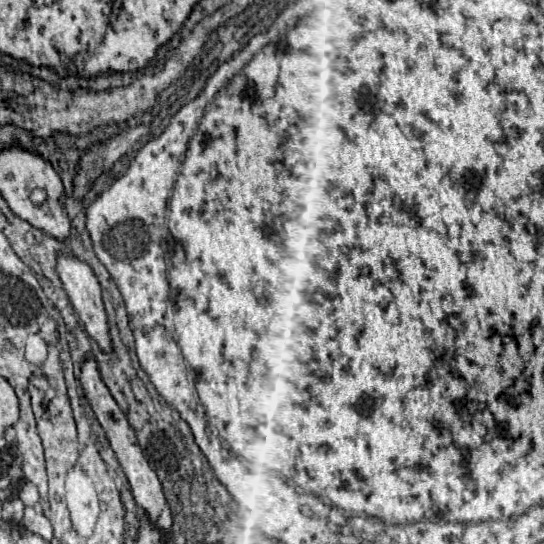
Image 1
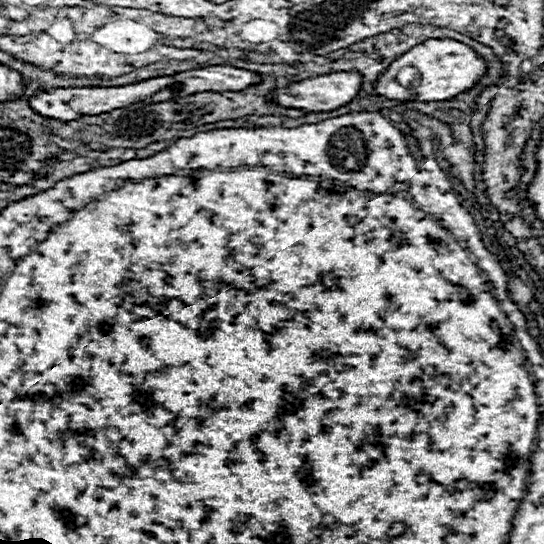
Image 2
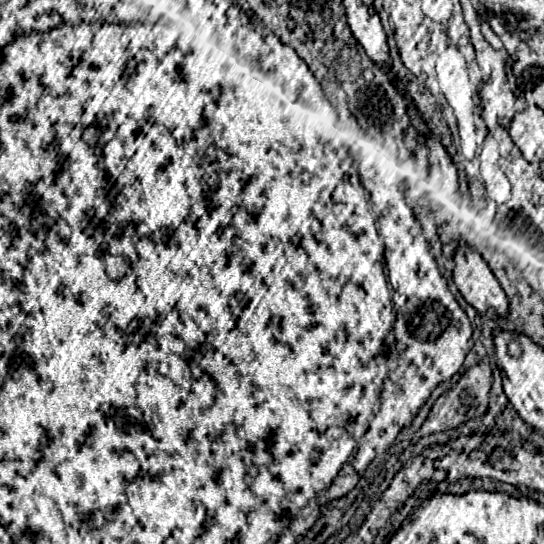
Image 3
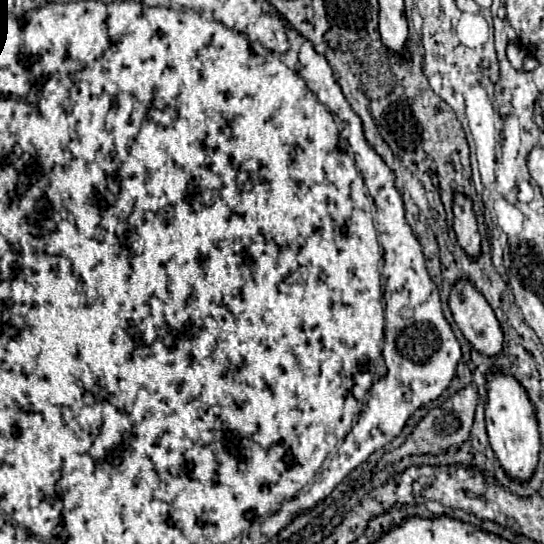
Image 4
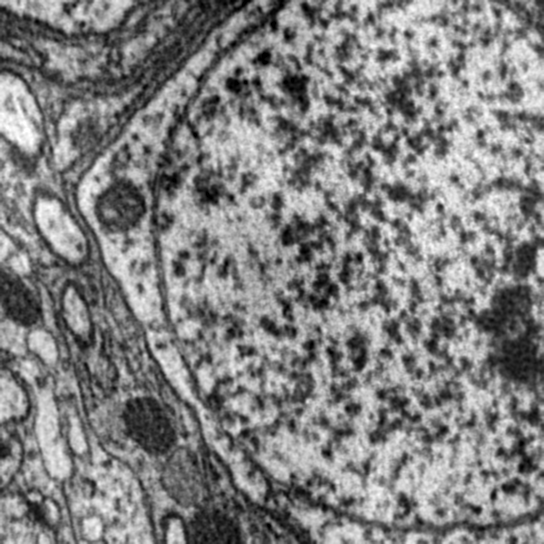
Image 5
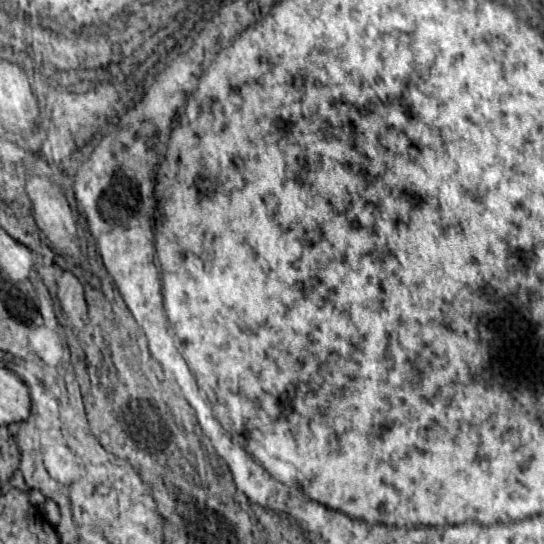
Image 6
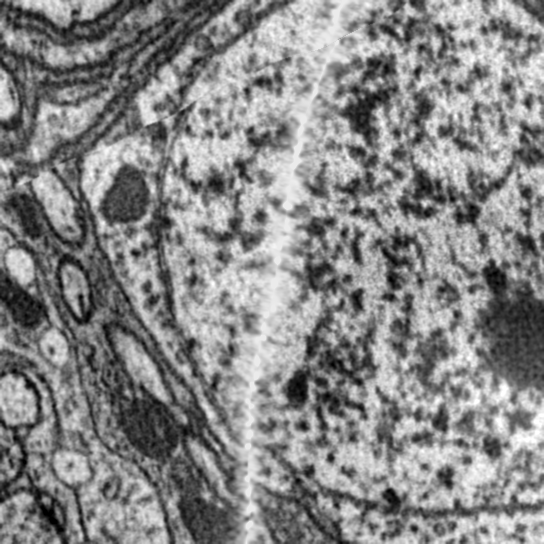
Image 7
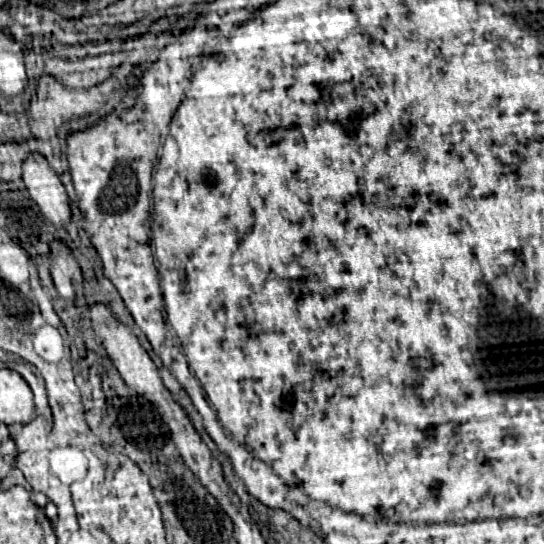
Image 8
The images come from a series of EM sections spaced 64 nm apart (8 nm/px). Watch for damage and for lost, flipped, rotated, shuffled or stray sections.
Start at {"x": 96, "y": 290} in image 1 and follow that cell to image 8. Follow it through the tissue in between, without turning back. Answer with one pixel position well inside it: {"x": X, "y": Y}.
{"x": 47, "y": 188}

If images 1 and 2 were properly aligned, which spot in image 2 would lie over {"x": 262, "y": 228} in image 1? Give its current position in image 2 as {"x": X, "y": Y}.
{"x": 333, "y": 272}

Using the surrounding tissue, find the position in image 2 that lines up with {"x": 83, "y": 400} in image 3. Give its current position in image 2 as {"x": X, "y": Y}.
{"x": 336, "y": 490}

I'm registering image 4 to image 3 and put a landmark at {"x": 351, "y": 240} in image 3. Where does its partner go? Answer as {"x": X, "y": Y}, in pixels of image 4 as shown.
{"x": 349, "y": 246}

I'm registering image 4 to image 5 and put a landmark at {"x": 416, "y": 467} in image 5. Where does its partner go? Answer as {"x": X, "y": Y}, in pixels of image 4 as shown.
{"x": 144, "y": 66}

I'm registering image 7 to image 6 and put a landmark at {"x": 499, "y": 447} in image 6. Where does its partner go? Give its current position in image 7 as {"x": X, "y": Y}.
{"x": 509, "y": 435}

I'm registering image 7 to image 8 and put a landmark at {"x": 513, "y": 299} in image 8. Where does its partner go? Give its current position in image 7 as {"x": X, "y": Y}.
{"x": 523, "y": 287}

